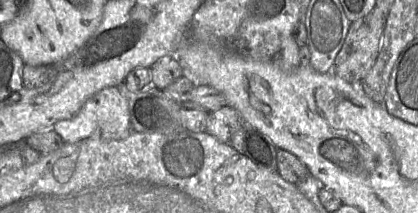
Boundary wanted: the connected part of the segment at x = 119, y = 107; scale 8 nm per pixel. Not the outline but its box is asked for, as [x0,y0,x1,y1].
[52,86,132,144]

